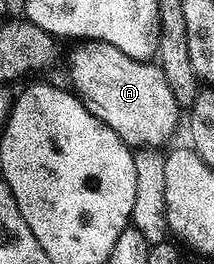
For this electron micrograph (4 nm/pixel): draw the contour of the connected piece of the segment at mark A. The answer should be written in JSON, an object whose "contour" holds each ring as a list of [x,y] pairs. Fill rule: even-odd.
{"contour":[[[83,41],[76,45],[79,46],[76,47],[71,57],[69,72],[75,84],[74,92],[83,102],[83,106],[93,115],[97,115],[97,119],[101,119],[101,123],[105,123],[113,131],[117,131],[117,135],[126,145],[139,151],[155,151],[163,147],[159,145],[165,144],[174,135],[178,125],[180,128],[181,106],[158,64],[133,59],[129,55],[125,55],[125,51],[104,41]]]}

